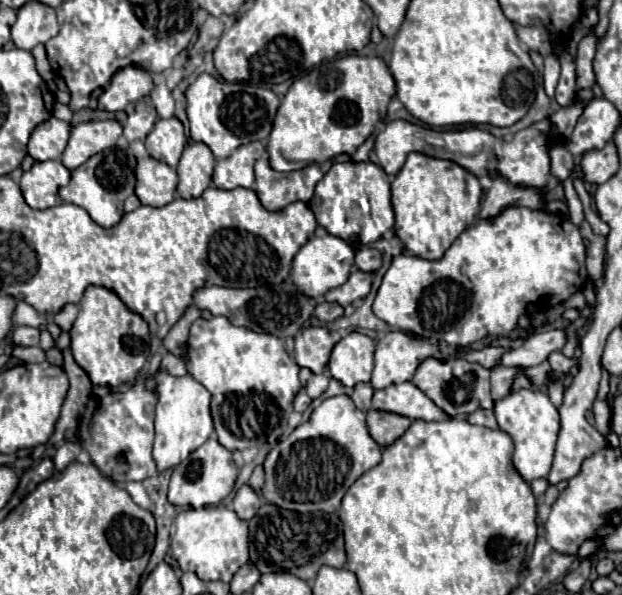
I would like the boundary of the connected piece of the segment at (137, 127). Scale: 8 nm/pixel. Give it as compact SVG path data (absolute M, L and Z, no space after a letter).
M149 96L141 98L135 102L135 106L129 110L129 116L127 116L127 122L123 126L123 136L129 140L129 142L135 142L135 140L145 140L149 130L153 130L157 122L157 112L155 112L155 106L151 102Z

